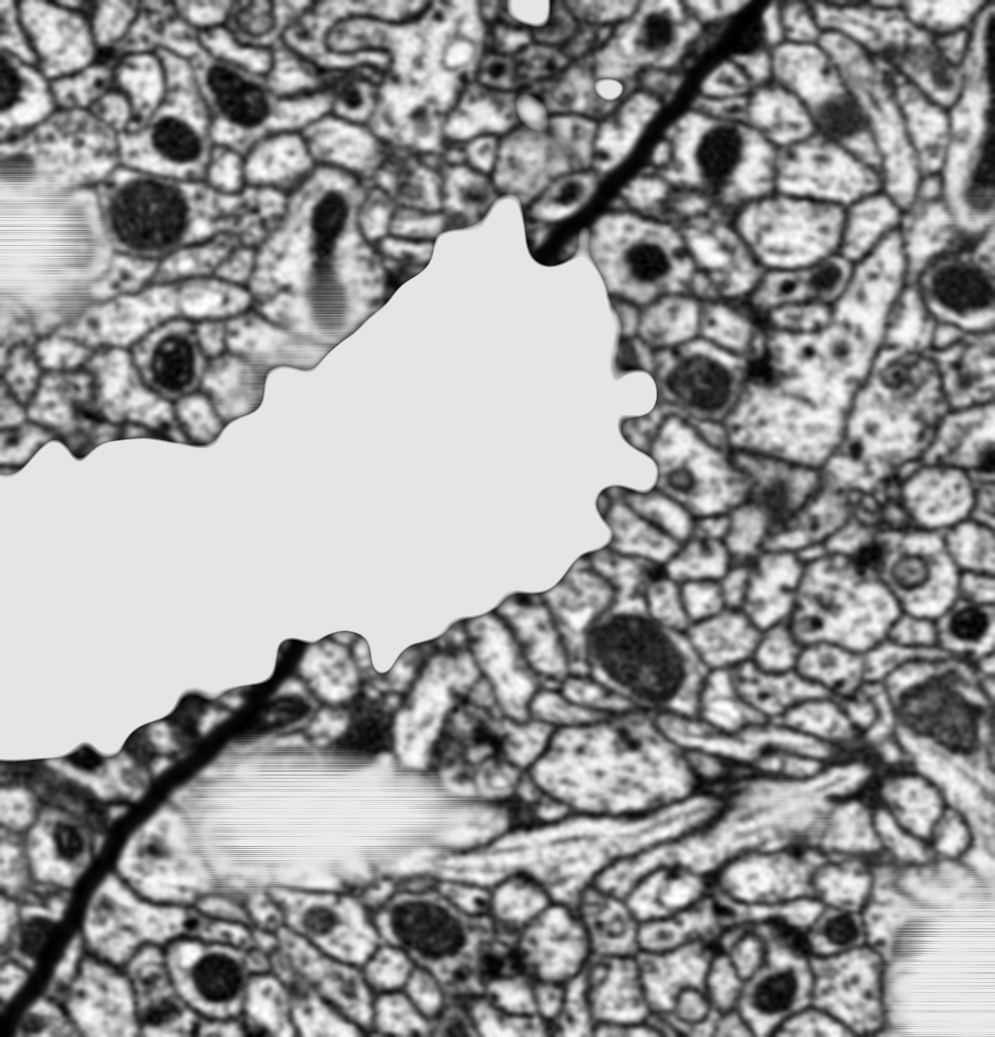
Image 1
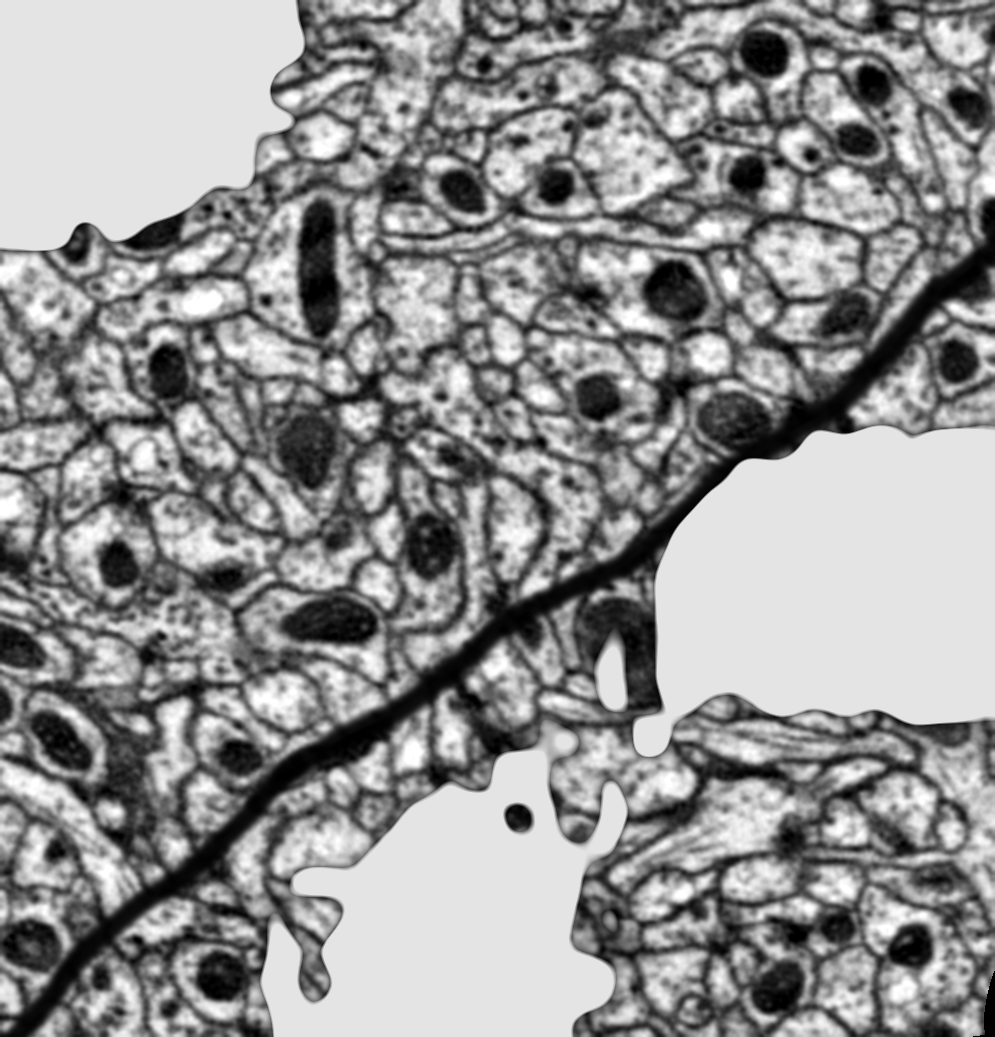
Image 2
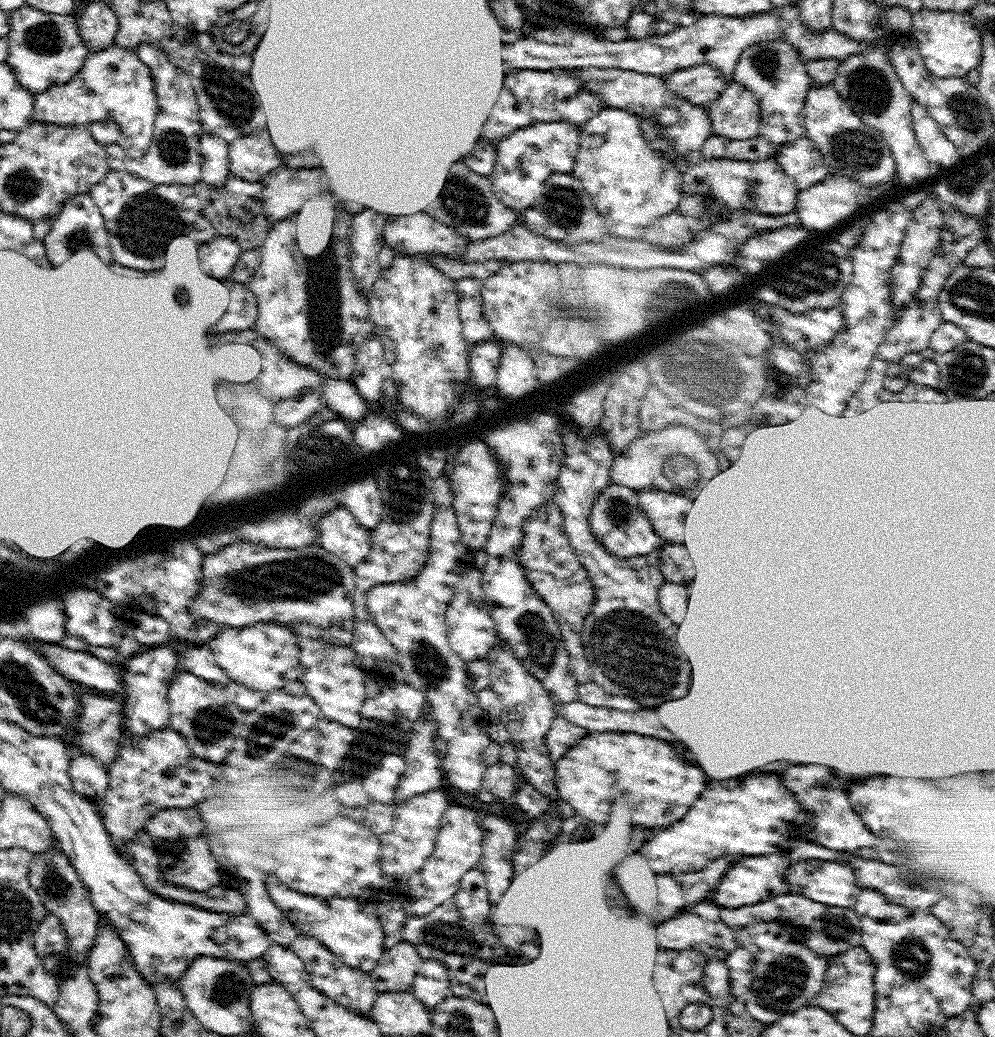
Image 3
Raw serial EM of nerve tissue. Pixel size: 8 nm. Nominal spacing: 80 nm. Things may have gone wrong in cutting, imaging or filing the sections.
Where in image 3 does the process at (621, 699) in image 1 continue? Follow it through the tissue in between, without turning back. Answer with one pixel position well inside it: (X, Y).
(590, 694)

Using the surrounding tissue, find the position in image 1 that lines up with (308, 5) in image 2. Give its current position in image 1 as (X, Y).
(316, 9)

